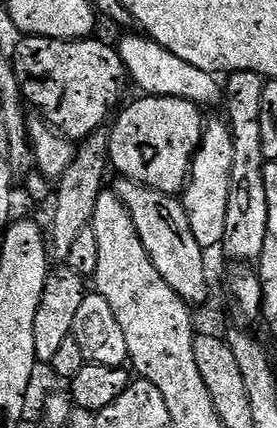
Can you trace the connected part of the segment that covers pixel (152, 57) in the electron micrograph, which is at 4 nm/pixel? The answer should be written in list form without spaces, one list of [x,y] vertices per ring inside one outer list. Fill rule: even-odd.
[[[126,35],[116,48],[126,68],[129,80],[142,88],[143,94],[151,97],[175,97],[188,99],[199,107],[206,105],[221,106],[224,101],[224,89],[219,78],[208,71],[200,71],[200,67],[192,67],[192,63],[184,63],[184,59],[176,59],[172,51],[160,47],[160,43],[150,40],[145,35]]]

